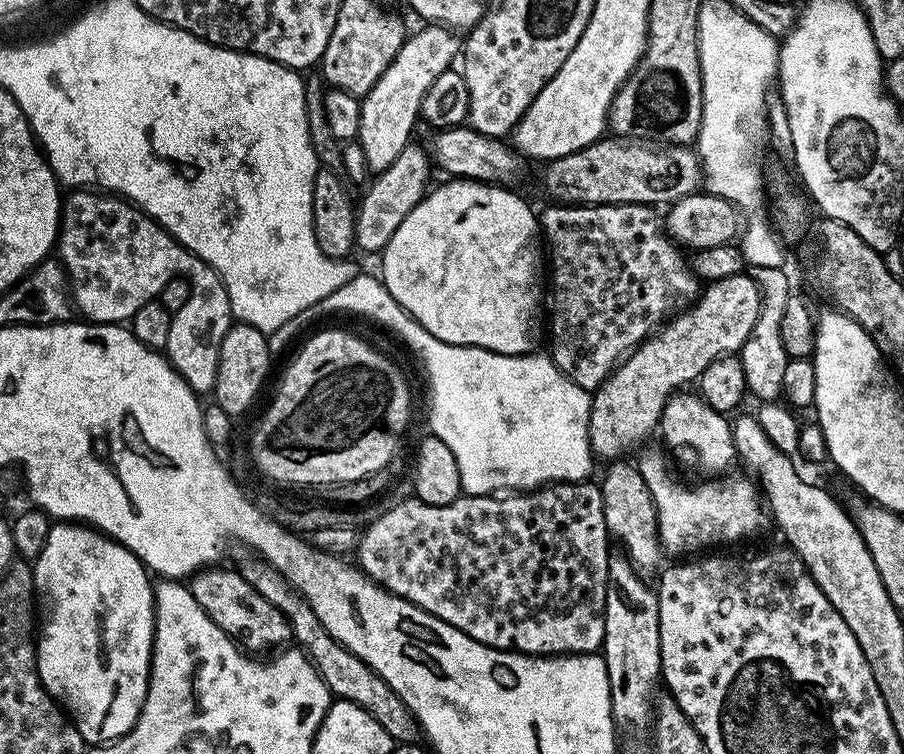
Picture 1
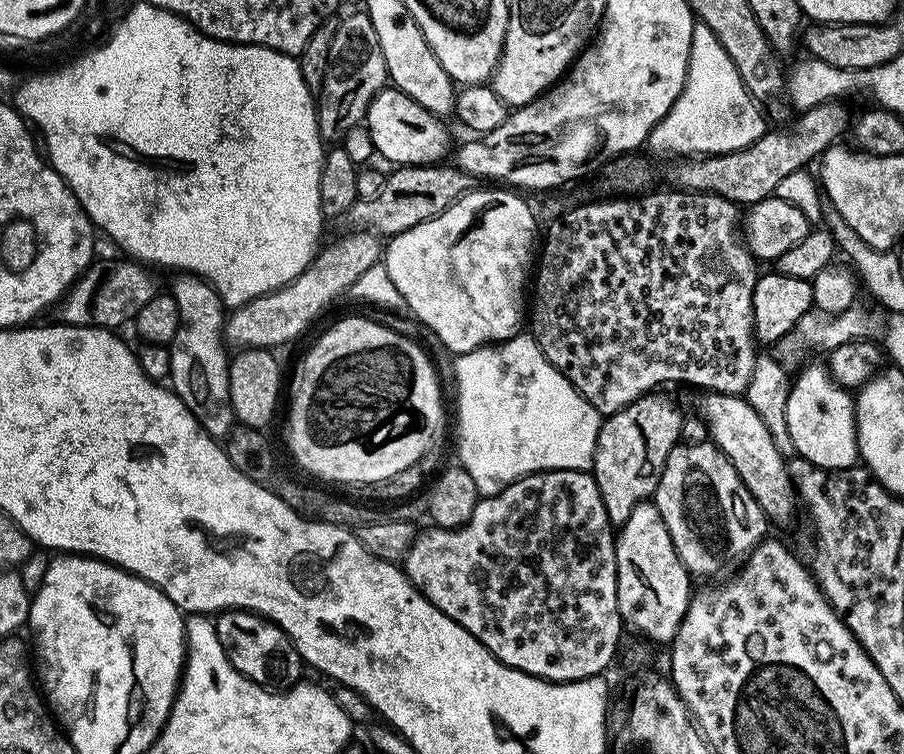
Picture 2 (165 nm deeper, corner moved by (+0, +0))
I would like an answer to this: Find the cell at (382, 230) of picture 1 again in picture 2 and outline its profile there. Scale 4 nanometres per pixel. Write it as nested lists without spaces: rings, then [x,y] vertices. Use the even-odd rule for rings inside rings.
[[[352,230],[349,233],[342,240],[321,247],[311,266],[285,288],[267,292],[265,296],[254,298],[250,303],[235,309],[224,321],[224,340],[236,350],[277,350],[283,344],[298,339],[343,292],[344,295],[351,293],[354,282],[358,282],[358,278],[362,278],[370,266],[381,263],[382,240],[377,233],[367,230]]]

